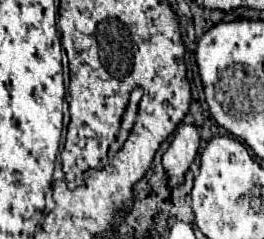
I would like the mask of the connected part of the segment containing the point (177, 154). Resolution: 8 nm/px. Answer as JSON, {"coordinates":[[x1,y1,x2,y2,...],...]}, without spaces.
{"coordinates":[[182,124,176,130,176,136,174,136,170,148,162,156,162,166,170,172,168,184,182,184,184,182,184,176,196,158,198,146,200,146,200,134,198,134,196,126]]}

